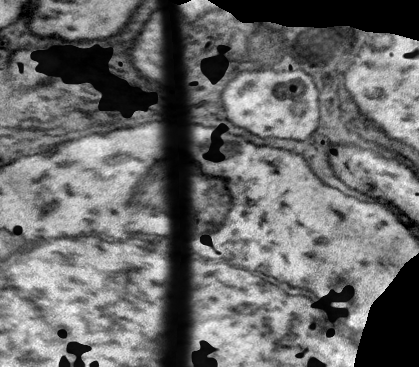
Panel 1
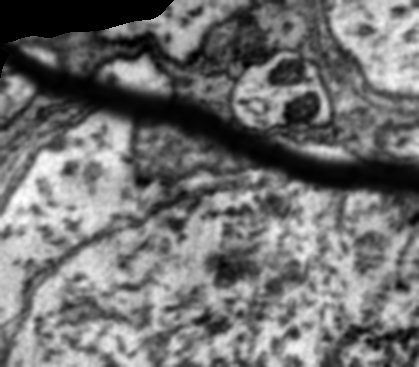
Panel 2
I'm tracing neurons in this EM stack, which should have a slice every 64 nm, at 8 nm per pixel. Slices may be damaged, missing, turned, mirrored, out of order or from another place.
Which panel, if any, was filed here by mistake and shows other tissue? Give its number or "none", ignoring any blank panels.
none

